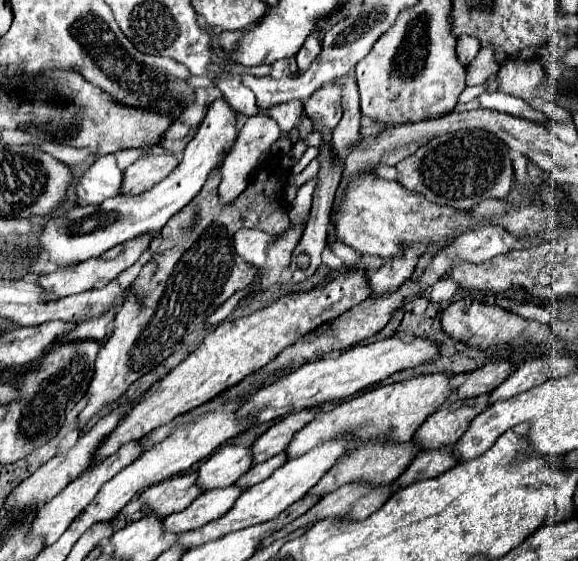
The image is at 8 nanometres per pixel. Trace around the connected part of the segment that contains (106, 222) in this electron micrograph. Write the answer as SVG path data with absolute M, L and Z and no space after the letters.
M224 98L214 100L202 124L196 130L196 136L184 150L184 158L176 170L170 172L160 184L140 196L116 196L104 200L100 206L78 206L64 216L48 220L44 232L40 236L40 248L48 252L48 262L56 266L66 266L72 262L84 262L88 258L98 258L102 252L126 242L134 240L148 232L160 232L160 228L178 212L182 210L206 184L208 174L220 164L224 156L228 156L234 148L238 138L238 112L226 104Z

